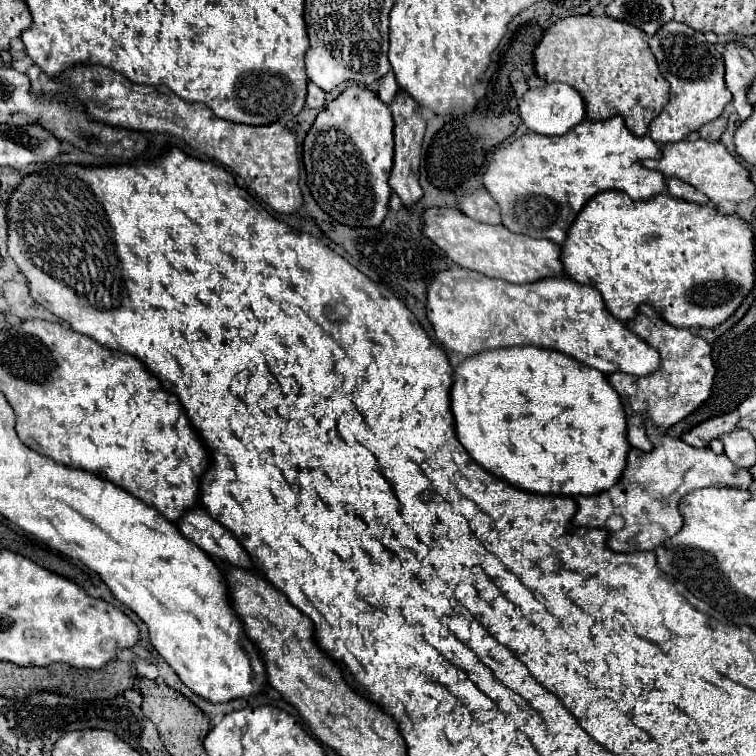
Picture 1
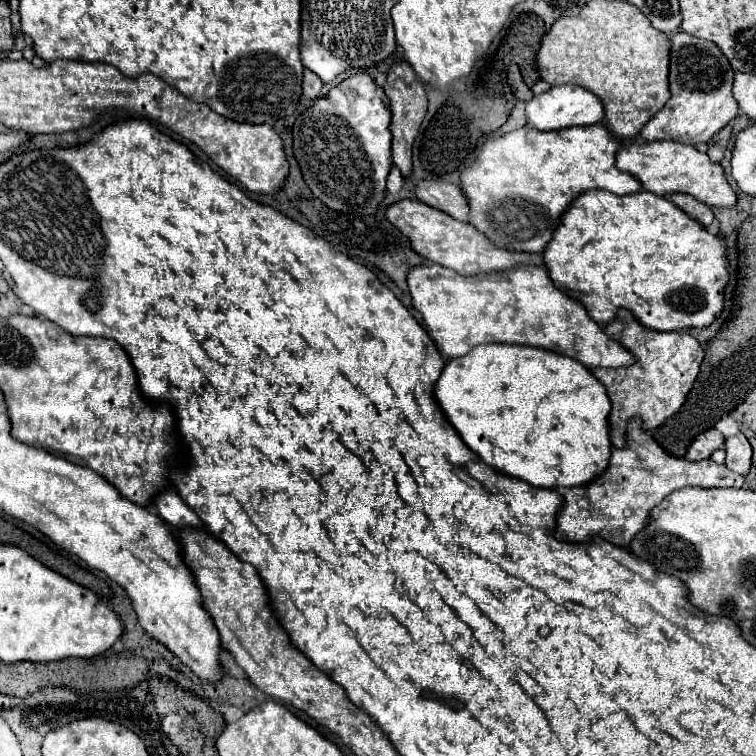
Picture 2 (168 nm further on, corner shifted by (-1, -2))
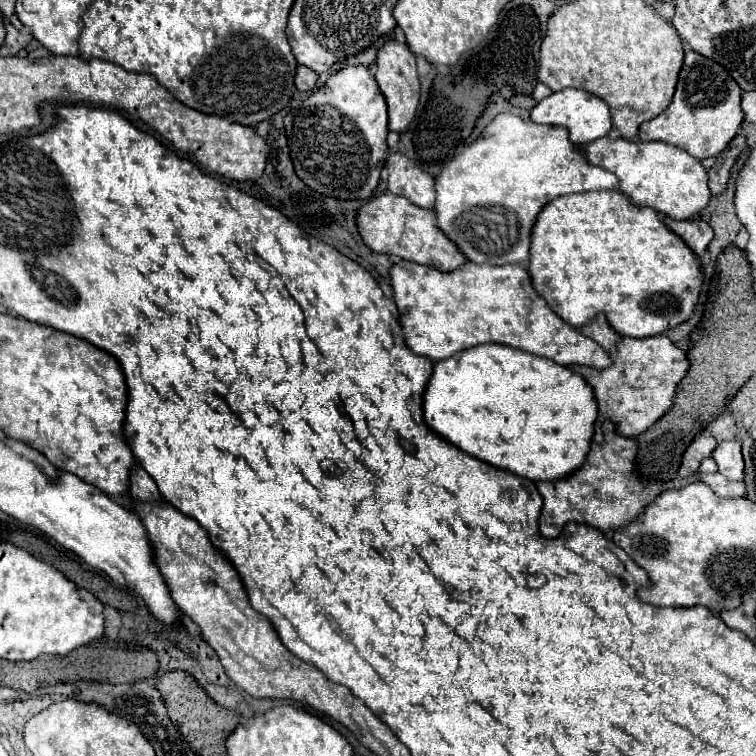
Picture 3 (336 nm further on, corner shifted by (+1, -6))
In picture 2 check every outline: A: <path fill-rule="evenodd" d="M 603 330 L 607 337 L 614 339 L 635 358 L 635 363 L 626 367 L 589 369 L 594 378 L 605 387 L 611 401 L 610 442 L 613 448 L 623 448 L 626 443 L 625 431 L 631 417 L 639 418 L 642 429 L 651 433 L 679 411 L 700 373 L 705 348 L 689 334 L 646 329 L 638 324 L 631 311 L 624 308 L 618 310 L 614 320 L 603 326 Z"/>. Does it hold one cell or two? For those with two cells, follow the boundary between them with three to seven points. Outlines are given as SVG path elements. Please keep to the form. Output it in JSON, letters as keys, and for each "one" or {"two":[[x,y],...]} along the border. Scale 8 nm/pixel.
{"A":"one"}

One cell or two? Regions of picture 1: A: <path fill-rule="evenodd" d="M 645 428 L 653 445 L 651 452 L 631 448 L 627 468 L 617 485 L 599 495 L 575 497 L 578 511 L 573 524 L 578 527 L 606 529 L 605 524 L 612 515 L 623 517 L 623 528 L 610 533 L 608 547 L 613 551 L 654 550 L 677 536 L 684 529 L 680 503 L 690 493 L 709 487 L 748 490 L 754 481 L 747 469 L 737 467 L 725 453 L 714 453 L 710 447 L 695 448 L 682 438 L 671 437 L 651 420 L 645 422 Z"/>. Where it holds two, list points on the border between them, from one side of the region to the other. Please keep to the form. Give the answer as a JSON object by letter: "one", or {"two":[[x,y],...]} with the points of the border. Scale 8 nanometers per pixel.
{"A":"one"}

